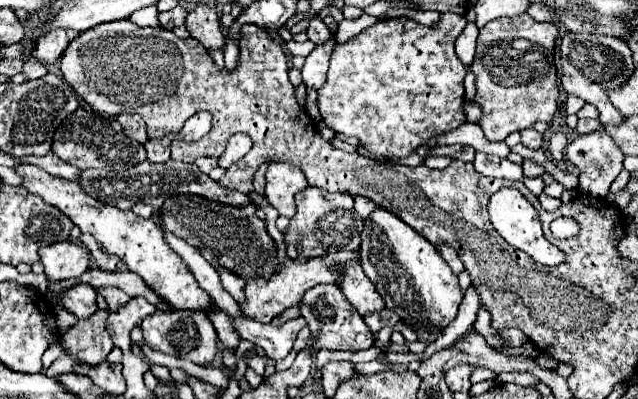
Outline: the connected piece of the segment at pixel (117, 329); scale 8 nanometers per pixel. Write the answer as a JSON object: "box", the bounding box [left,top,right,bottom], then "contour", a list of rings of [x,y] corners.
{"box":[107,297,157,355],"contour":[[[133,297],[117,313],[109,313],[107,329],[113,337],[113,343],[123,351],[123,355],[131,353],[131,337],[129,337],[131,329],[141,325],[143,319],[147,319],[147,315],[153,315],[155,311],[157,307],[151,305],[147,299]]]}

